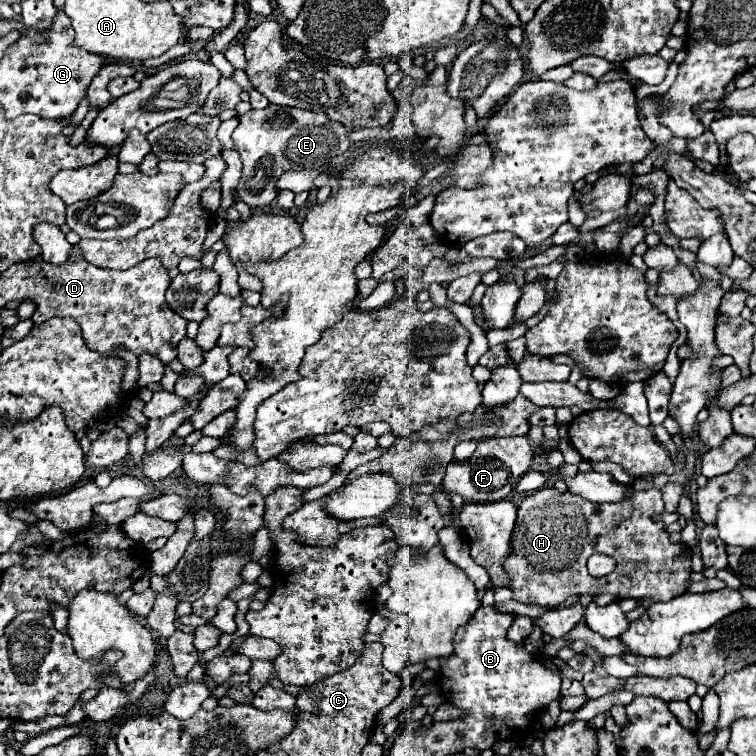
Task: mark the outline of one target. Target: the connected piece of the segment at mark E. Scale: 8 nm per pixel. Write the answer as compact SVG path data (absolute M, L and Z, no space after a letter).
M269 104L263 110L249 110L239 118L239 126L233 132L235 150L241 154L241 162L243 162L243 178L235 190L235 198L247 202L251 208L269 206L277 198L277 180L283 172L329 166L335 156L343 154L347 148L353 146L349 134L351 134L351 128L347 128L341 122L333 122L325 114L317 114L317 112L273 106L273 104Z

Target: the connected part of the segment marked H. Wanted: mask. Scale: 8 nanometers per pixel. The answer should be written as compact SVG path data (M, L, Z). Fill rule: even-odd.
M541 488L533 496L525 498L519 504L519 516L515 524L515 556L511 556L511 572L515 572L515 580L511 582L511 590L515 600L525 604L539 604L539 606L557 606L571 594L613 594L615 598L633 598L639 606L649 608L655 602L669 602L671 598L687 592L687 586L691 584L691 556L693 548L683 542L669 540L667 532L659 522L653 522L652 515L655 513L653 505L664 507L660 489L648 491L635 491L631 500L621 500L615 504L595 504L583 496L575 496L571 492L559 494L555 488ZM649 504L652 510L649 515L647 511L637 508L639 505ZM593 552L609 554L617 560L615 572L595 578L587 574L587 558Z

